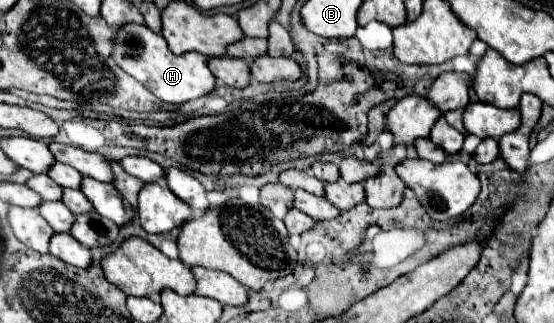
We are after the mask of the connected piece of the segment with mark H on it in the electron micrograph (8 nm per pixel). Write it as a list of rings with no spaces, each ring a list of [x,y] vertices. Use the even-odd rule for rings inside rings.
[[[129,23],[117,29],[113,59],[121,69],[133,75],[139,83],[143,83],[155,97],[165,103],[181,105],[185,101],[209,95],[215,89],[215,77],[207,67],[207,57],[203,57],[201,53],[173,55],[165,45],[165,39],[145,25]]]

